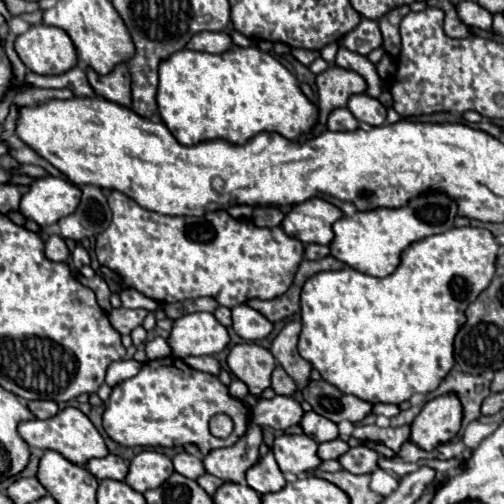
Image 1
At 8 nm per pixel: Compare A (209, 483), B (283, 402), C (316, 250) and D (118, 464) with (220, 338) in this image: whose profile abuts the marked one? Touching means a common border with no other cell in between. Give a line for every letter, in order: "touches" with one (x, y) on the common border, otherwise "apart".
A: apart
B: apart
C: apart
D: apart

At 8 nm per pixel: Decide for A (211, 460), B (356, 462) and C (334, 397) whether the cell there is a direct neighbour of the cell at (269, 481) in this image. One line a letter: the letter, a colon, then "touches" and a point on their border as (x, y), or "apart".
A: touches (249, 469)
B: apart
C: apart

